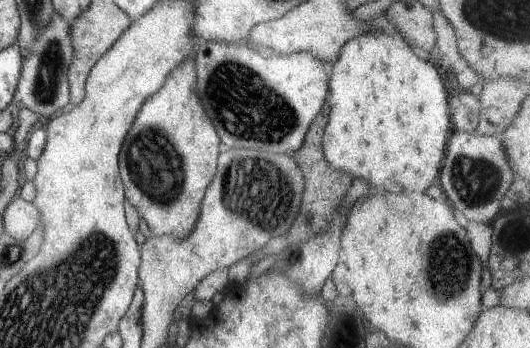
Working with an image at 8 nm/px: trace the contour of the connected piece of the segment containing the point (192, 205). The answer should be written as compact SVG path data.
M191 55L166 75L158 91L142 101L118 154L124 197L128 191L126 199L136 207L152 236L168 234L184 239L192 231L204 189L214 177L218 143L196 95L196 67Z

